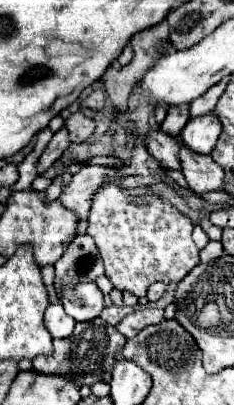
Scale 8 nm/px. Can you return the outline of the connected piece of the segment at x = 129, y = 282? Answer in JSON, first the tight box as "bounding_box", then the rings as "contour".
{"bounding_box":[87,179,199,297],"contour":[[[117,179],[101,187],[93,199],[87,233],[95,239],[105,263],[105,275],[111,279],[115,289],[129,291],[135,297],[145,297],[147,287],[155,281],[181,281],[181,277],[199,263],[199,249],[191,239],[191,219],[179,213],[169,201],[147,193],[143,197],[149,205],[137,207],[127,203],[127,197],[125,189],[117,185]]]}

